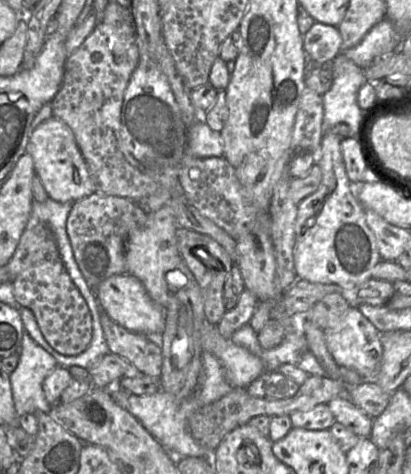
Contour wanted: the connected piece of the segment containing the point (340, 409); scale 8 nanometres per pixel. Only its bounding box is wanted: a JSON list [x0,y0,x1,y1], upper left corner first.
[327,396,373,437]

